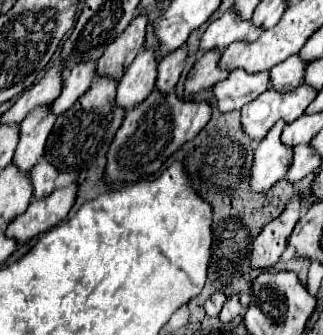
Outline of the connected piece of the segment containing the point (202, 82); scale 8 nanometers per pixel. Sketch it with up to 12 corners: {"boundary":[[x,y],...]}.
{"boundary":[[219,51],[197,59],[185,81],[185,95],[211,89],[229,71],[219,67]]}

